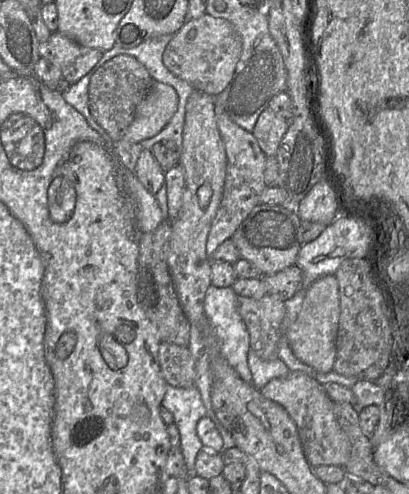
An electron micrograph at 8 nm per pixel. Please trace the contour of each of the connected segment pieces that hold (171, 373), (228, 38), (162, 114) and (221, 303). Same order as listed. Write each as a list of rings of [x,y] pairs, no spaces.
[[[161,341],[158,360],[167,384],[178,388],[195,386],[195,361],[189,347]]]
[[[205,13],[200,18],[186,20],[173,35],[163,53],[163,63],[178,78],[186,81],[195,89],[209,95],[220,94],[231,82],[242,51],[242,40],[233,25],[224,18]]]
[[[154,80],[150,92],[137,106],[134,120],[123,138],[141,143],[154,137],[174,116],[178,103],[178,94],[172,86]]]
[[[211,284],[206,291],[204,310],[216,335],[216,344],[218,345],[220,355],[235,369],[242,380],[252,384],[252,374],[248,366],[250,338],[247,327],[237,310],[237,297],[238,295],[232,286],[216,287]]]

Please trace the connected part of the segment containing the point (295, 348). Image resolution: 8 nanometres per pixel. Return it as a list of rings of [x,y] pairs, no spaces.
[[[335,275],[316,280],[308,289],[295,322],[287,331],[290,348],[297,359],[317,372],[333,370],[340,315],[339,285]]]

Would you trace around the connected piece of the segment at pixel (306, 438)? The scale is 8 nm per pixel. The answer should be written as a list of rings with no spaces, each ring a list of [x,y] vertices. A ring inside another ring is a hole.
[[[290,371],[284,378],[275,378],[260,389],[265,398],[281,405],[297,426],[304,455],[311,467],[333,465],[344,467],[350,457],[350,441],[334,414],[334,401],[314,377]]]

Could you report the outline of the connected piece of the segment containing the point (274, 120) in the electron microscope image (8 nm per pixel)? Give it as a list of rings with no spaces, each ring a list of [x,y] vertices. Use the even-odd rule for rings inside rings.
[[[268,107],[260,114],[252,134],[266,157],[276,156],[280,142],[289,125],[290,121]]]

